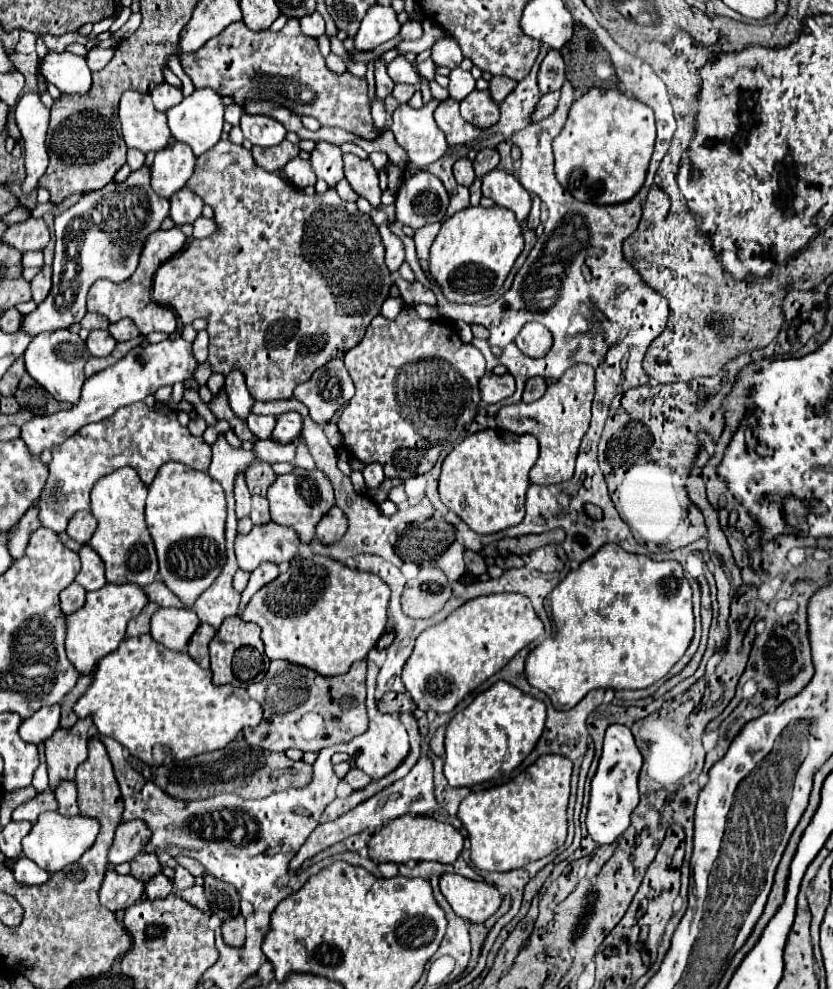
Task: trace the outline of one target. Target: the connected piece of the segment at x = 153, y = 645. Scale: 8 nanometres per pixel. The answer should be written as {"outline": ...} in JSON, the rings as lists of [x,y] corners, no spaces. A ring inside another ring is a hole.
{"outline":[[[149,634],[139,638],[125,638],[119,648],[99,660],[93,682],[85,694],[75,702],[73,712],[77,718],[91,718],[101,736],[113,736],[125,746],[135,758],[161,766],[173,760],[185,760],[203,752],[213,752],[225,748],[245,726],[257,726],[261,722],[261,706],[249,698],[245,688],[215,686],[211,682],[211,672],[203,670],[187,652],[171,652]],[[153,748],[165,748],[165,760],[153,760]]]}

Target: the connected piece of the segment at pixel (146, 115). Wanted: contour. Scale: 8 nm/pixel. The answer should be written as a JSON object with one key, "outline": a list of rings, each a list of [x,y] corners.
{"outline":[[[127,90],[119,106],[123,140],[129,148],[141,152],[159,152],[169,146],[171,132],[163,112],[153,108],[151,96]]]}

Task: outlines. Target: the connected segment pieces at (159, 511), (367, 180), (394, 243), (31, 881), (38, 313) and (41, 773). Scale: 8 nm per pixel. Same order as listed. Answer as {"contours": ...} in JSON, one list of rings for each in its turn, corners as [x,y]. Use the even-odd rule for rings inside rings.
{"contours":[[[[165,462],[157,470],[157,476],[149,486],[145,518],[159,556],[159,576],[165,582],[165,586],[175,596],[179,596],[179,600],[187,608],[191,608],[199,594],[215,582],[217,574],[225,566],[225,516],[227,516],[225,492],[221,484],[215,482],[207,472],[193,470],[181,462]]],[[[343,154],[345,160],[345,178],[349,180],[351,188],[367,198],[373,208],[381,204],[381,188],[379,188],[379,172],[369,160],[361,160],[355,154]]],[[[385,222],[385,224],[379,226],[379,234],[381,234],[381,240],[385,244],[385,262],[387,262],[387,266],[389,266],[391,272],[397,272],[399,266],[403,264],[403,260],[405,260],[403,242],[391,232],[389,222]]],[[[19,858],[15,862],[13,874],[15,874],[15,880],[25,886],[39,886],[49,878],[49,874],[45,870],[41,870],[35,862],[29,862],[27,858]]],[[[139,168],[137,172],[131,172],[131,176],[123,184],[111,182],[109,186],[105,186],[101,190],[85,194],[75,206],[71,206],[69,210],[59,214],[55,218],[57,244],[55,244],[55,262],[53,262],[53,288],[49,292],[49,296],[33,312],[25,314],[19,330],[33,338],[41,332],[55,332],[55,330],[69,328],[75,322],[81,322],[81,318],[87,312],[85,298],[87,298],[91,284],[97,278],[109,278],[113,282],[123,282],[125,278],[129,278],[137,268],[141,246],[145,244],[145,238],[153,230],[161,228],[161,222],[167,216],[169,216],[169,200],[153,194],[153,188],[149,184],[149,168]]],[[[45,762],[40,763],[39,768],[35,770],[35,774],[33,774],[32,785],[38,793],[41,793],[43,790],[47,790],[47,788],[49,788],[48,770]]]]}

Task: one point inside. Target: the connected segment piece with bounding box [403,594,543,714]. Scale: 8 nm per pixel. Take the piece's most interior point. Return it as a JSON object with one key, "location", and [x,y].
{"location":[449,661]}

